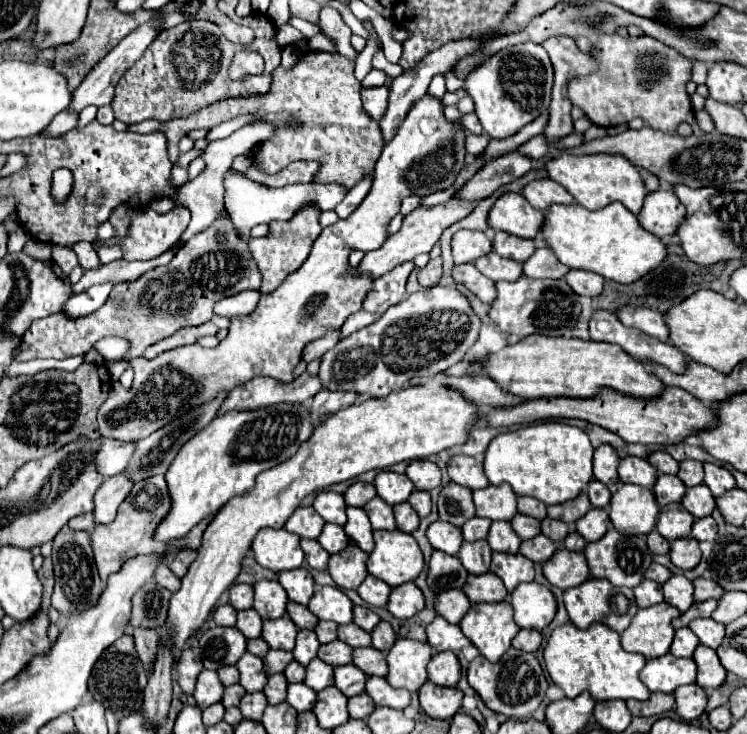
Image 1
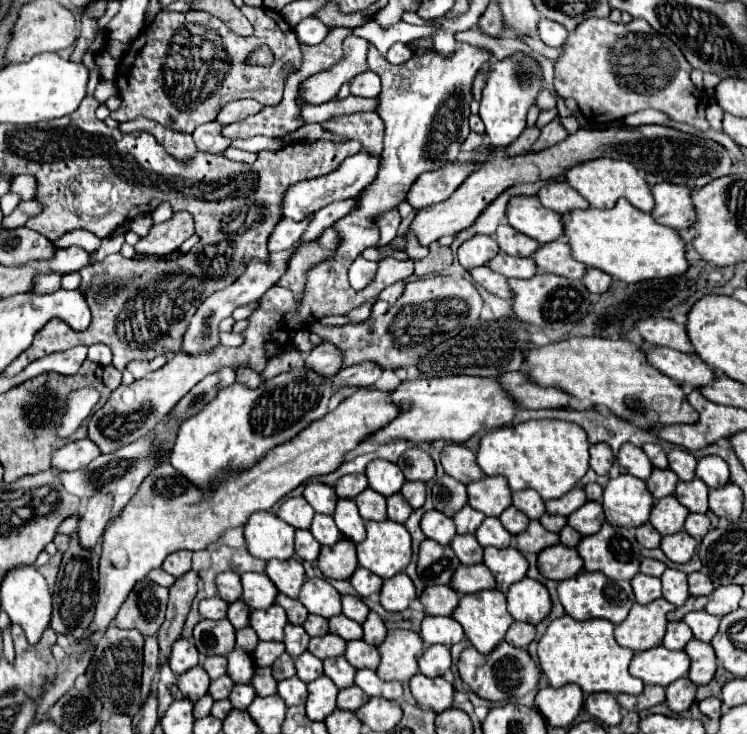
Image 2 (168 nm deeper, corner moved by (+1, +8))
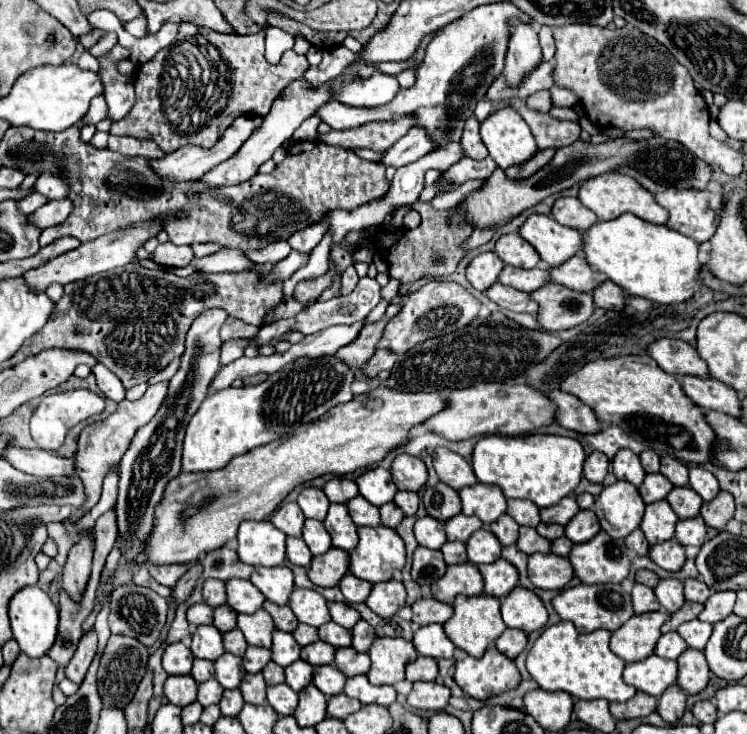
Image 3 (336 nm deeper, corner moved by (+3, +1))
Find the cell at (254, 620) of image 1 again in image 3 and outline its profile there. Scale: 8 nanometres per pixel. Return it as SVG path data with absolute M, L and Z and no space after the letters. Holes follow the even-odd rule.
M219 605L217 609L213 609L215 613L215 617L213 617L213 625L221 631L221 633L225 633L225 631L231 631L231 629L235 629L237 627L237 613L229 607L229 605Z

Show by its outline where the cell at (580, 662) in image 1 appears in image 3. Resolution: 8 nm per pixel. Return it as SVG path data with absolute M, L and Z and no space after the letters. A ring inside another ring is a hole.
M559 621L557 625L547 627L541 633L541 637L535 641L531 651L527 653L527 661L525 661L527 671L545 691L567 691L575 699L605 699L605 701L621 701L621 703L629 701L637 693L637 689L623 683L621 673L625 669L625 661L609 649L609 637L611 637L609 631L595 631L583 635L577 633L577 629L569 621Z

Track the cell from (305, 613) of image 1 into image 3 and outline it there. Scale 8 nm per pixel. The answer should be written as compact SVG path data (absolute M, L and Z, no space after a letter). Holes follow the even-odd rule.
M265 601L263 603L263 609L273 617L273 621L275 621L275 629L279 629L279 631L293 631L295 627L297 627L297 617L293 615L293 611L291 611L291 607L281 607L281 605L273 605L273 603L269 603L269 601Z

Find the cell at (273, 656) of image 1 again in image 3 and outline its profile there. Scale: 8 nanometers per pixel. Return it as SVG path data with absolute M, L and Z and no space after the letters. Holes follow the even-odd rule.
M247 647L243 655L243 669L247 673L259 673L271 661L271 651L265 647Z

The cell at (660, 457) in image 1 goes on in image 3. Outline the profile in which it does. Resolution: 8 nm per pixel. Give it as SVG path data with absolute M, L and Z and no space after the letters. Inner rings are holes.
M647 449L639 457L641 457L641 465L643 465L645 473L659 473L659 455L655 451Z

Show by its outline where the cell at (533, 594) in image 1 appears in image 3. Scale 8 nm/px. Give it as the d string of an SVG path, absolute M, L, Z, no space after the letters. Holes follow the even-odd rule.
M521 585L501 601L501 617L507 627L521 629L525 633L543 629L547 623L547 611L541 599Z

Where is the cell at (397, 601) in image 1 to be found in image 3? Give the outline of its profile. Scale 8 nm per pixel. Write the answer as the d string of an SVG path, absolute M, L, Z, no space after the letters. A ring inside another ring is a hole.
M391 579L381 585L371 587L371 595L367 597L365 605L379 617L393 617L405 605L405 587L401 581Z

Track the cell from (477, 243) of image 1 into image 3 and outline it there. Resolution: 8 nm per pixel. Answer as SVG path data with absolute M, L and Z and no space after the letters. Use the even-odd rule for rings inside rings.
M493 251L481 253L481 255L473 257L473 261L469 263L467 279L477 291L483 293L497 281L503 267L505 267L505 263Z

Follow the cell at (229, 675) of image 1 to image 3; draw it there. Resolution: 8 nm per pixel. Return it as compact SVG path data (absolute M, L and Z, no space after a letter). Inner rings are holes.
M195 659L193 661L193 669L191 669L191 677L197 683L203 683L207 679L211 679L215 675L215 667L213 661L205 661L205 659Z

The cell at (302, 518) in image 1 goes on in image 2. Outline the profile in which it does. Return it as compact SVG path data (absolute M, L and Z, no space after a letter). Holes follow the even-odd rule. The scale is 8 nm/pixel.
M299 496L299 498L287 498L281 504L277 516L295 528L309 528L311 518L315 516L315 510L311 510L311 506L303 496Z

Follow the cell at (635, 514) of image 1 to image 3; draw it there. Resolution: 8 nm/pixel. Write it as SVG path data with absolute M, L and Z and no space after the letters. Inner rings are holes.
M615 481L603 487L601 495L593 503L593 511L599 517L601 529L613 539L625 539L639 527L645 511L645 503L635 485L627 481Z

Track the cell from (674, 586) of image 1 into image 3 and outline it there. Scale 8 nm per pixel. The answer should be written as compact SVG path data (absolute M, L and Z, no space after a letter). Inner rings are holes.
M661 579L659 585L655 587L655 595L661 607L665 607L669 613L675 613L685 603L683 583L679 579Z

